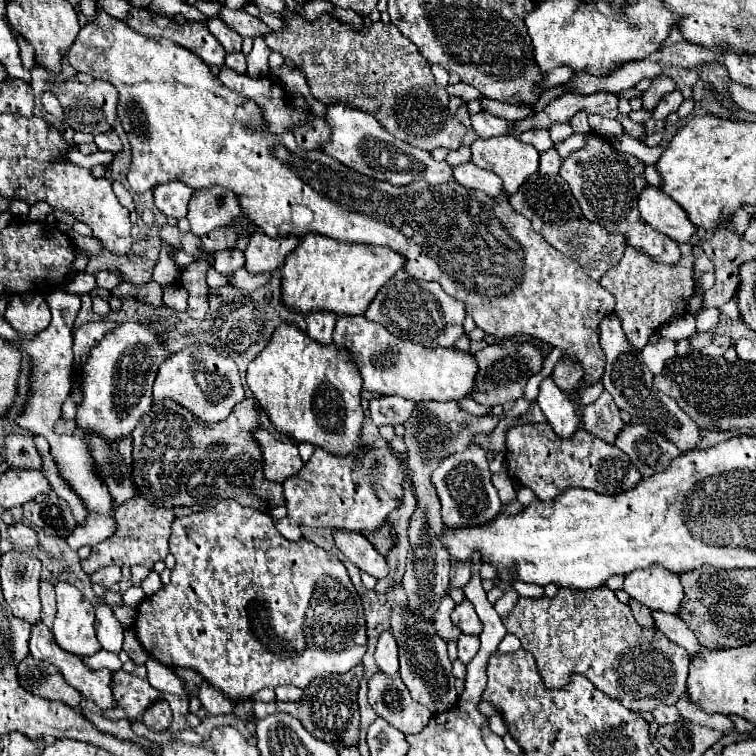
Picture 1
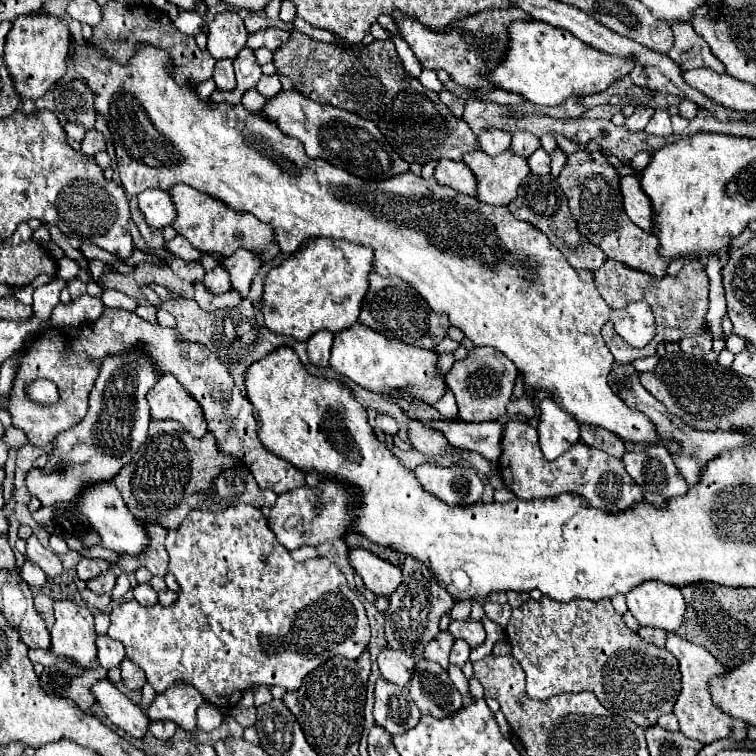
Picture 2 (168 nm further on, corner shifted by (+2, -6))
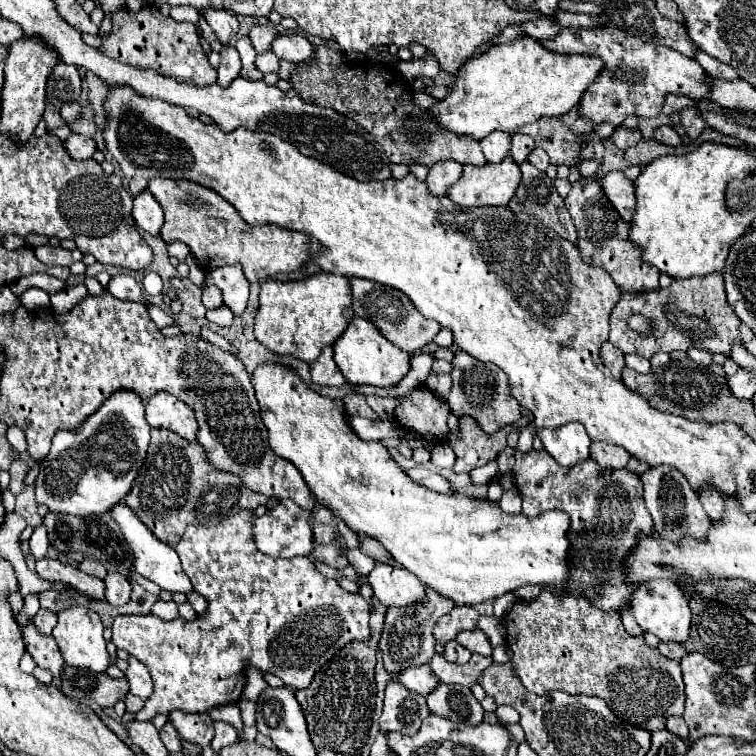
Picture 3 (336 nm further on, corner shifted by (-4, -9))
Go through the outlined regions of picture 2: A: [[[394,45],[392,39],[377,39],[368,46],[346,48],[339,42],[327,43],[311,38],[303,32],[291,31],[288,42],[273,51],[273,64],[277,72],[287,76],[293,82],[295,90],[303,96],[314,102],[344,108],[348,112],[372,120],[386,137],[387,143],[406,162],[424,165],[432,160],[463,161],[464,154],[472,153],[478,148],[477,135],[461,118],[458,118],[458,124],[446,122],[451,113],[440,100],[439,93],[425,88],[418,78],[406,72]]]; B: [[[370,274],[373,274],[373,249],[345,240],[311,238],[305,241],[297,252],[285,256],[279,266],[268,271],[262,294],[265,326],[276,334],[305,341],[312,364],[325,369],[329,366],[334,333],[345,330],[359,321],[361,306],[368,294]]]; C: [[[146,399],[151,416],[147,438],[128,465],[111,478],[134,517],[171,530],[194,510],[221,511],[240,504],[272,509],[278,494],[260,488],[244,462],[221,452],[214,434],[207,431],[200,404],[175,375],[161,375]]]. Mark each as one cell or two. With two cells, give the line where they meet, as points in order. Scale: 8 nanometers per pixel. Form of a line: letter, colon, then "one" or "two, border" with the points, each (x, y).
A: one
B: two, border (333, 333), (328, 329), (319, 329), (305, 341)
C: two, border (151, 419), (168, 418), (176, 420), (194, 437), (202, 436), (207, 431)

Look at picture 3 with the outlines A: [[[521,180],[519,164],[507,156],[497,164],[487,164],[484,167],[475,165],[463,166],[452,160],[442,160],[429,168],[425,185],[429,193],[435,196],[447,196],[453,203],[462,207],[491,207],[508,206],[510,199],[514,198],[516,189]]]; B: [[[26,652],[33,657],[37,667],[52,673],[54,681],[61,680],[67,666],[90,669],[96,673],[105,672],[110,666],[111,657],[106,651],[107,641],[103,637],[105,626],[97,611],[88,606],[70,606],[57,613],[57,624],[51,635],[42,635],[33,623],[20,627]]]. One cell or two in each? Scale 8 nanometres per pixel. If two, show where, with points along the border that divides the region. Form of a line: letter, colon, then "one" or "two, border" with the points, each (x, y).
A: two, border (463, 166), (457, 180), (445, 192), (446, 195)
B: two, border (50, 636), (59, 648), (66, 666)

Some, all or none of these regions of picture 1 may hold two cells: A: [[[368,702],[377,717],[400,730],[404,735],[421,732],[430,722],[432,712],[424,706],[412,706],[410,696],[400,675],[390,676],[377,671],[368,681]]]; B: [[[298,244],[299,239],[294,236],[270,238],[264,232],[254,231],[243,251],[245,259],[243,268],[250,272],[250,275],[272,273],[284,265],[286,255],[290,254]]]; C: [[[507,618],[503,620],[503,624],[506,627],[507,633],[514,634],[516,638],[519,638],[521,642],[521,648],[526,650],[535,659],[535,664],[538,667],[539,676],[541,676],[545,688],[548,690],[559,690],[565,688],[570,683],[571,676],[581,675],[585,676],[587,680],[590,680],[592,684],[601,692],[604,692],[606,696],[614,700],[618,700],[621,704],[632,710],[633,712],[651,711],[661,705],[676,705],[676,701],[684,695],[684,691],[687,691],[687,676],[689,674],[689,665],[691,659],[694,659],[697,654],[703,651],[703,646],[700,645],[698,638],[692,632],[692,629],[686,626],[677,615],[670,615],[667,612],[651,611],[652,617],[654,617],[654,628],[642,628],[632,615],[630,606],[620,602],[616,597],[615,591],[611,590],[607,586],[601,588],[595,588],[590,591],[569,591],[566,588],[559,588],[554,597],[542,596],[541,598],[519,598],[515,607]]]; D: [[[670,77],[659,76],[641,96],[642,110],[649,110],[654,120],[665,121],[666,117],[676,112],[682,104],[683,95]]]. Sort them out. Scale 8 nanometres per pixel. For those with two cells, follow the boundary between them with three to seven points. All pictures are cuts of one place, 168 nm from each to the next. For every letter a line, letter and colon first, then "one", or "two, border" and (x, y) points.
A: one
B: one
C: two, border (655, 627), (671, 641), (678, 643), (691, 658)
D: two, border (676, 89), (666, 93), (659, 100), (653, 111)

